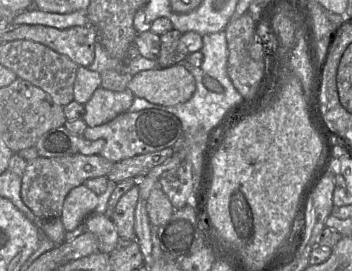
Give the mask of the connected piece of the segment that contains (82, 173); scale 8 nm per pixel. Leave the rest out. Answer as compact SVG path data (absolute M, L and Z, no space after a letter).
M74 154L59 158L38 156L27 161L22 175L21 198L33 214L40 220L61 218L64 201L68 193L85 183L88 179L106 176L112 170L114 162L101 155Z

